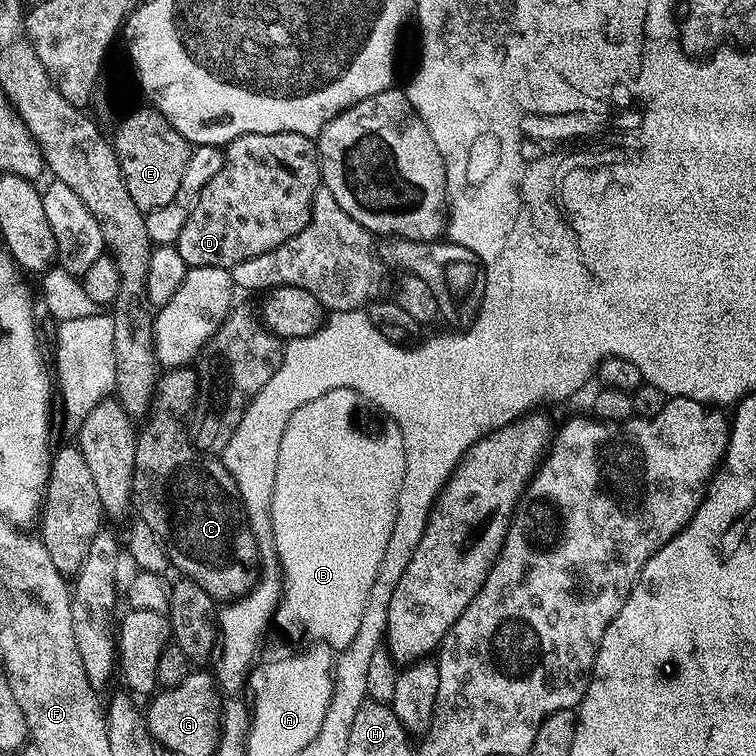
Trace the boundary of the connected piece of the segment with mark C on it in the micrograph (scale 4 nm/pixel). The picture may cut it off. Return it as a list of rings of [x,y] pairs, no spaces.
[[[192,366],[167,369],[157,379],[150,415],[143,421],[144,429],[139,429],[136,438],[132,508],[135,515],[147,522],[150,530],[160,537],[168,552],[169,565],[177,568],[183,579],[202,586],[213,601],[231,602],[247,596],[255,588],[260,578],[260,548],[248,524],[248,515],[244,512],[244,503],[230,470],[226,470],[223,459],[198,451],[192,444],[189,429],[180,421],[180,416],[193,415],[197,387],[196,370]]]

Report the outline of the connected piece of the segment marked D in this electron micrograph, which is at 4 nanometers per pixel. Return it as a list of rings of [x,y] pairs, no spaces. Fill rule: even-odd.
[[[293,132],[246,134],[230,141],[223,149],[223,154],[224,161],[218,170],[218,174],[214,174],[214,178],[210,178],[210,182],[206,182],[206,186],[200,191],[200,197],[196,199],[196,203],[192,205],[190,214],[186,218],[186,226],[182,226],[182,234],[178,234],[176,239],[175,246],[178,254],[182,254],[182,262],[186,262],[189,268],[226,268],[230,270],[238,262],[254,258],[258,254],[266,254],[270,250],[282,246],[282,242],[294,238],[294,234],[298,234],[298,230],[302,230],[306,226],[306,222],[310,222],[314,194],[322,186],[320,155],[316,152],[316,140],[310,136],[294,134]]]

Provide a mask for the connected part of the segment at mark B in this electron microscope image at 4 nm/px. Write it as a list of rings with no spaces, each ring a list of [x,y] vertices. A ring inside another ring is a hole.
[[[335,388],[294,410],[278,446],[278,470],[274,474],[272,537],[284,571],[284,594],[274,624],[276,628],[305,632],[309,641],[320,641],[332,650],[348,648],[358,626],[362,626],[363,612],[394,530],[396,499],[404,477],[404,443],[398,426],[385,423],[377,440],[359,432],[352,421],[356,404],[354,390]]]

